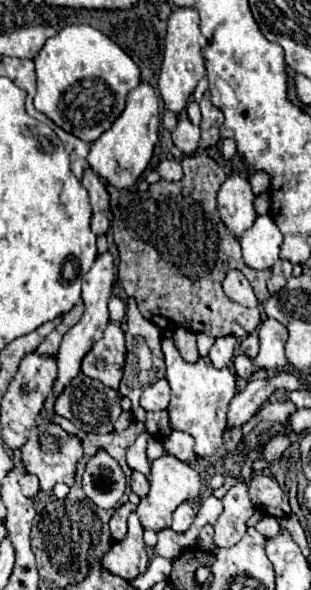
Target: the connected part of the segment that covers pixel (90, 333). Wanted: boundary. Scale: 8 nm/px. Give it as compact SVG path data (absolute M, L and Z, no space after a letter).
M105 251L105 253L101 253L101 255L95 259L95 263L93 263L93 267L89 269L89 273L83 275L83 303L85 303L85 313L83 313L83 317L79 319L79 323L73 325L73 327L67 331L67 335L65 335L63 341L61 341L59 353L57 353L59 375L57 375L53 393L51 393L49 399L45 401L45 411L47 411L47 415L49 415L55 423L59 423L59 425L61 425L67 433L71 433L71 435L77 435L77 427L75 427L71 421L67 421L67 419L55 415L55 413L53 413L53 403L55 403L55 397L63 391L63 387L69 385L69 381L79 373L83 355L93 347L95 341L99 341L99 339L103 337L103 329L105 329L107 323L109 323L109 309L107 309L107 303L109 303L109 299L111 299L113 281L115 281L115 255L113 255L111 251Z

